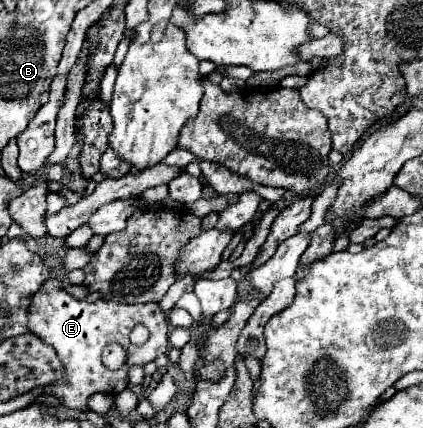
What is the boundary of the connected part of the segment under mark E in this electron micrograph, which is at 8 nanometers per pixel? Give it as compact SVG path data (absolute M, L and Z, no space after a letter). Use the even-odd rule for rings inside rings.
M49 279L33 295L29 305L27 329L37 337L41 337L47 345L51 345L57 351L57 357L61 357L61 363L65 365L65 377L49 385L45 389L45 395L57 397L69 409L89 411L87 399L93 393L105 393L105 395L121 393L129 383L127 379L129 367L133 365L145 367L147 363L155 361L159 355L165 355L169 351L169 321L167 315L161 311L159 303L123 305L103 299L87 303L87 301L77 301L73 295L65 293L59 287L59 283L61 283L59 279ZM137 323L143 323L151 331L151 337L143 347L131 345L129 341L129 333ZM113 341L121 343L129 353L127 363L119 371L105 369L105 365L101 363L101 351L105 349L105 345Z

